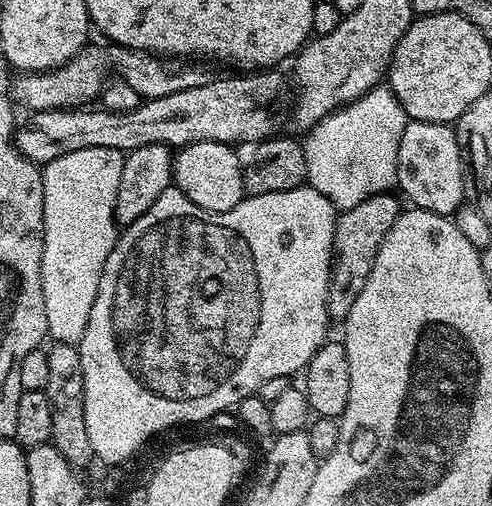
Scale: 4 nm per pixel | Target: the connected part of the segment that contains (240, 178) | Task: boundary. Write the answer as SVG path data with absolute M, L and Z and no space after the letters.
M200 140L194 144L180 149L176 153L173 162L173 184L208 212L226 212L239 202L244 200L247 193L245 190L245 170L243 160L236 156L234 149L228 144Z

